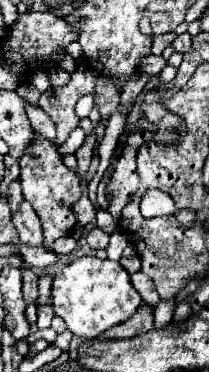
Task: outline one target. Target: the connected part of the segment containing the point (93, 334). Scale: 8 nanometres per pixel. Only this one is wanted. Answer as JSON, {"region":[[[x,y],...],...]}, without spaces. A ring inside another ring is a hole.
{"region":[[[80,257],[66,265],[52,283],[54,313],[64,319],[66,327],[76,337],[84,339],[96,339],[106,329],[124,323],[136,313],[140,303],[142,297],[130,283],[128,271],[118,261],[110,259],[102,261],[98,257]]]}

